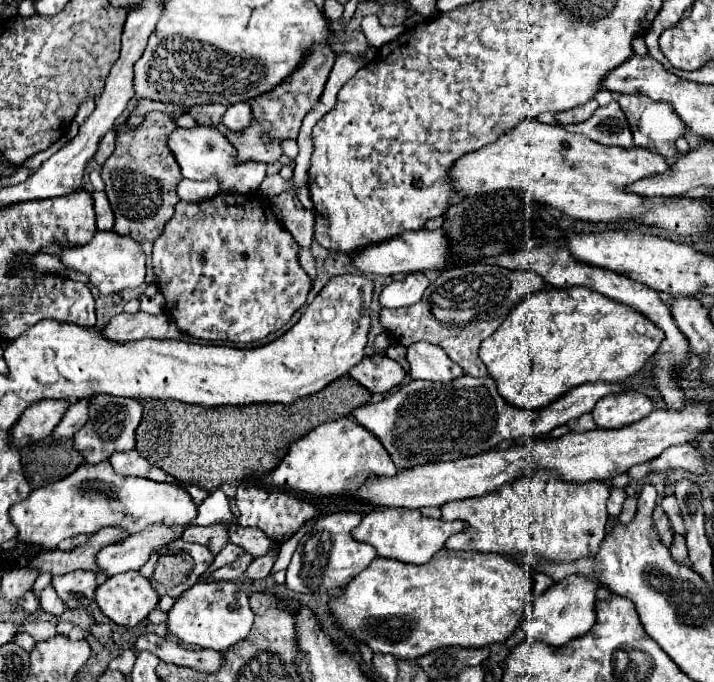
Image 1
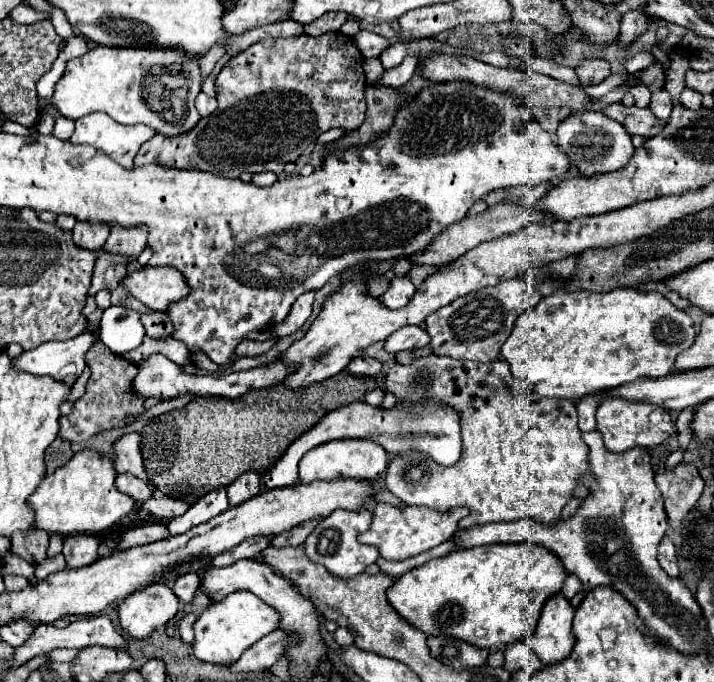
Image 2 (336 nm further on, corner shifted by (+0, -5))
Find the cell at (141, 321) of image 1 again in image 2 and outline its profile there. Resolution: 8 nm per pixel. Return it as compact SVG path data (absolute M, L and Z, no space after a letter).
M83 332L81 336L65 342L47 342L41 344L41 348L21 352L17 358L11 358L11 362L17 370L51 376L57 382L73 386L85 370L85 352L97 338L99 334Z

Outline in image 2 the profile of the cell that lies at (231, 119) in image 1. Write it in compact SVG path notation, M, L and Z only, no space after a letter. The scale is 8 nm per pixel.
M203 92L197 96L197 100L195 100L195 108L197 108L197 112L201 114L201 116L209 116L209 114L213 114L215 110L217 110L217 100L215 98L209 98L209 96L205 96Z

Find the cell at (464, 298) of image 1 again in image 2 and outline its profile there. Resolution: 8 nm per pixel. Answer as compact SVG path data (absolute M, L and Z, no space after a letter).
M521 276L501 280L501 284L493 288L481 288L477 292L461 296L449 306L443 306L427 316L425 322L427 332L431 336L431 348L435 354L441 356L447 354L453 358L465 358L477 362L497 360L501 346L505 344L515 326L515 320L521 314L529 312L539 300L541 294L533 290Z

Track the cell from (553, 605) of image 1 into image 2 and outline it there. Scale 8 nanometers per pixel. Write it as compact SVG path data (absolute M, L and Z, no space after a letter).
M555 594L545 602L539 624L527 638L543 664L561 662L571 654L575 644L571 632L573 614L575 610L563 594Z

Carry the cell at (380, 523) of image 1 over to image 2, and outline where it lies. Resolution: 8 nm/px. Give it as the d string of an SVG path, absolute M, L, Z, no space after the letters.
M377 504L373 508L371 528L359 534L359 540L363 544L377 546L379 554L387 560L405 560L449 540L459 530L457 522L465 518L467 514L469 514L469 508L451 508L449 512L437 512L433 508L421 508L421 506Z

